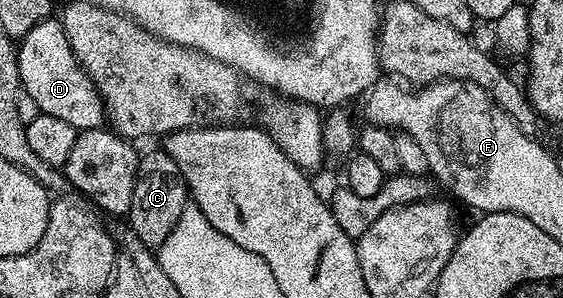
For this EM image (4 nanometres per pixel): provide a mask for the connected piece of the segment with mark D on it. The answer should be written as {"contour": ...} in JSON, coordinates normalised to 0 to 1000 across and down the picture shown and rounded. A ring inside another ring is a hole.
{"contour":[[[98,57],[60,81],[60,94],[53,94],[53,107],[46,107],[46,121],[34,131],[28,211],[41,312],[48,336],[62,339],[71,379],[103,389],[103,403],[117,403],[117,416],[131,416],[137,443],[174,436],[187,419],[185,339],[179,336],[178,312],[171,305],[171,289],[160,268],[160,255],[144,228],[140,201],[124,161],[124,134],[117,134],[114,87]]]}

